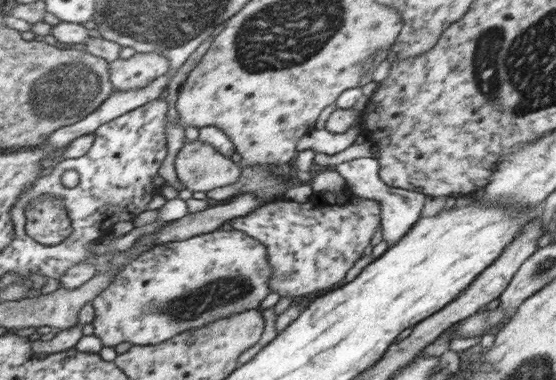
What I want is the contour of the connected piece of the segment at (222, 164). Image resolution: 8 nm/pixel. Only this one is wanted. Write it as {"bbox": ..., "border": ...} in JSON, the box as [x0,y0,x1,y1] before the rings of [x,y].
{"bbox":[177,139,243,191],"border":[[[197,139],[177,155],[179,181],[190,191],[212,191],[239,183],[243,168],[213,145]]]}

